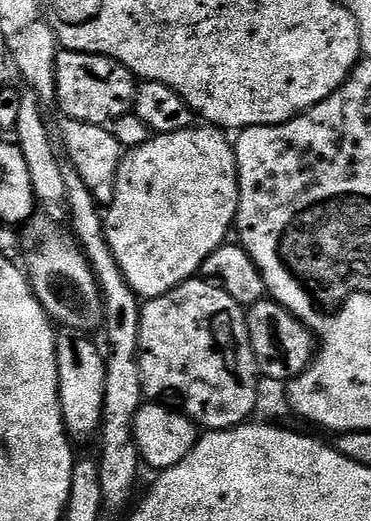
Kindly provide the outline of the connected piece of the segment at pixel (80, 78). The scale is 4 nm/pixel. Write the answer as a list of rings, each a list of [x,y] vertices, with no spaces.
[[[62,49],[54,64],[54,101],[62,117],[71,117],[80,123],[109,126],[120,115],[134,108],[136,78],[124,63],[95,53],[81,53]]]

